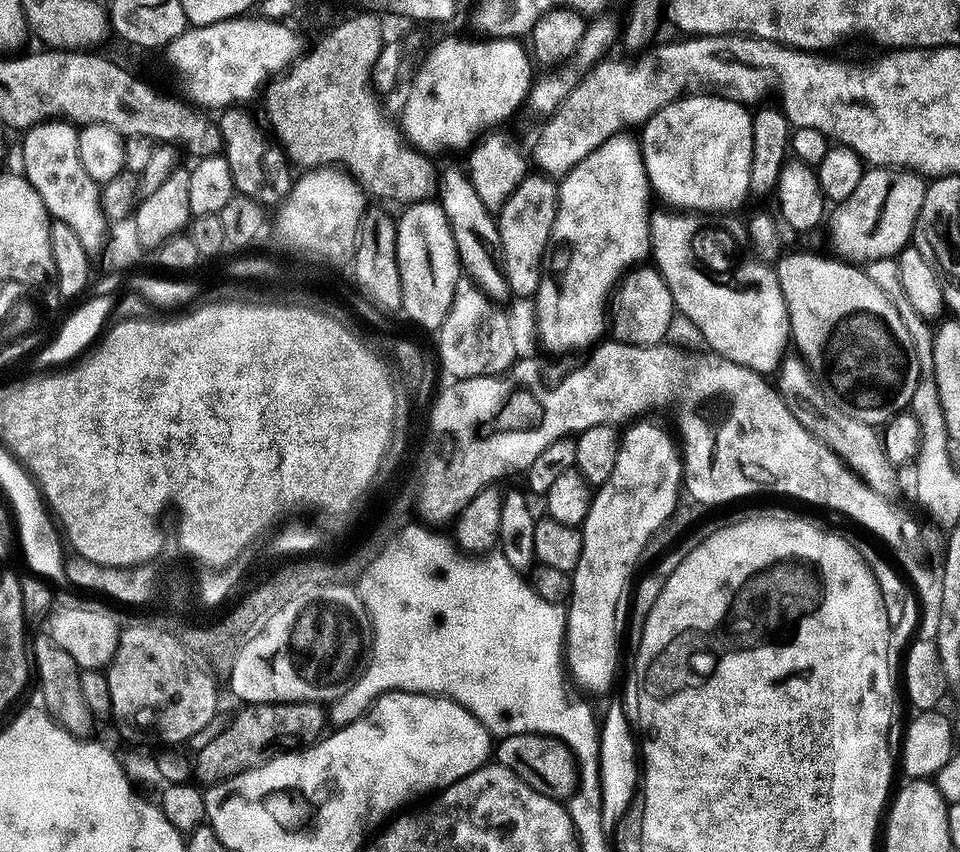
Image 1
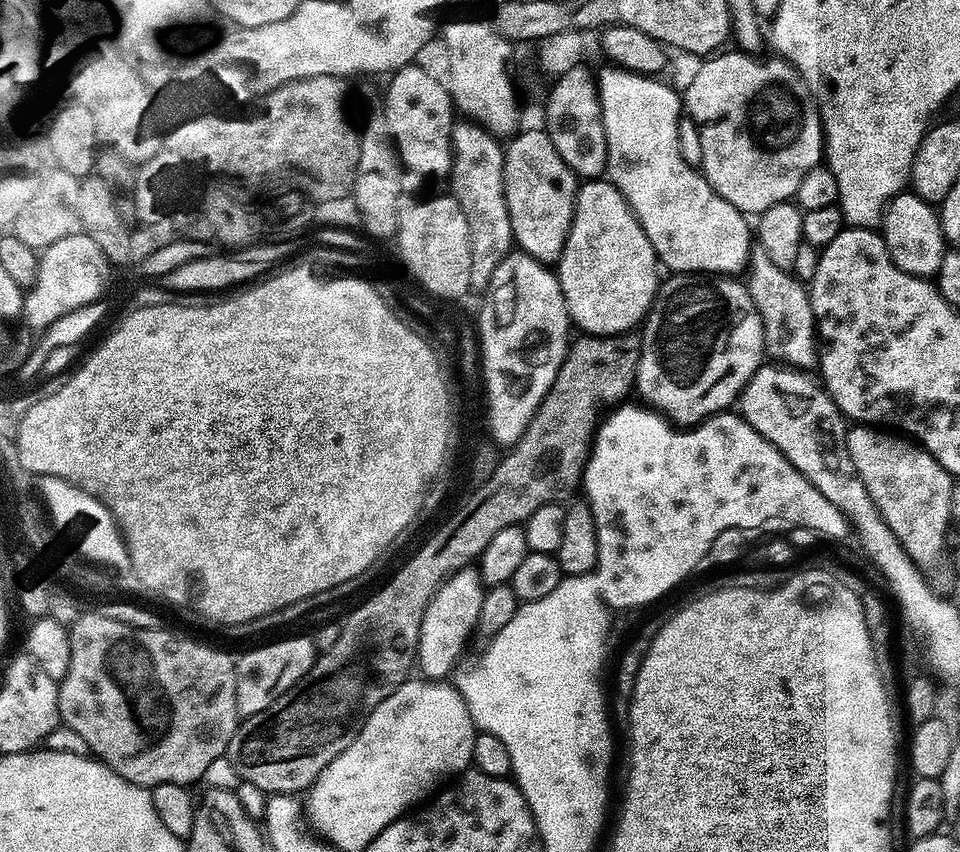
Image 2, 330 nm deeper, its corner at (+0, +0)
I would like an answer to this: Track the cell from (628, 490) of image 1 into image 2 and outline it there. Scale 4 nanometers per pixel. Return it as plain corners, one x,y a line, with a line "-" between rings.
668,278
672,280
663,281
662,287
657,291
656,301
652,303
646,317
646,323
643,325
642,343
640,345
640,360
637,362
636,376
634,383
634,392
640,396
647,407
663,414
671,423
677,426
695,426
702,421
707,420
709,416
719,416
721,412
729,411
739,401
741,392
748,384
748,379
762,366
766,353
763,340
762,318
755,308
755,302
751,300
747,287
740,284
736,278
704,278
701,284
688,284
684,288
683,279

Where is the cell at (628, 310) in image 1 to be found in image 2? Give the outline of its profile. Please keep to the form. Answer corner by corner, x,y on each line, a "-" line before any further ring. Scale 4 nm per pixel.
597,178
581,183
576,189
576,202
572,210
572,225
558,261
558,275
562,294
566,302
568,319
589,336
617,336
631,333
636,323
647,317
652,303
656,301
658,261
646,230
636,220
632,207
624,201
624,196
607,178

